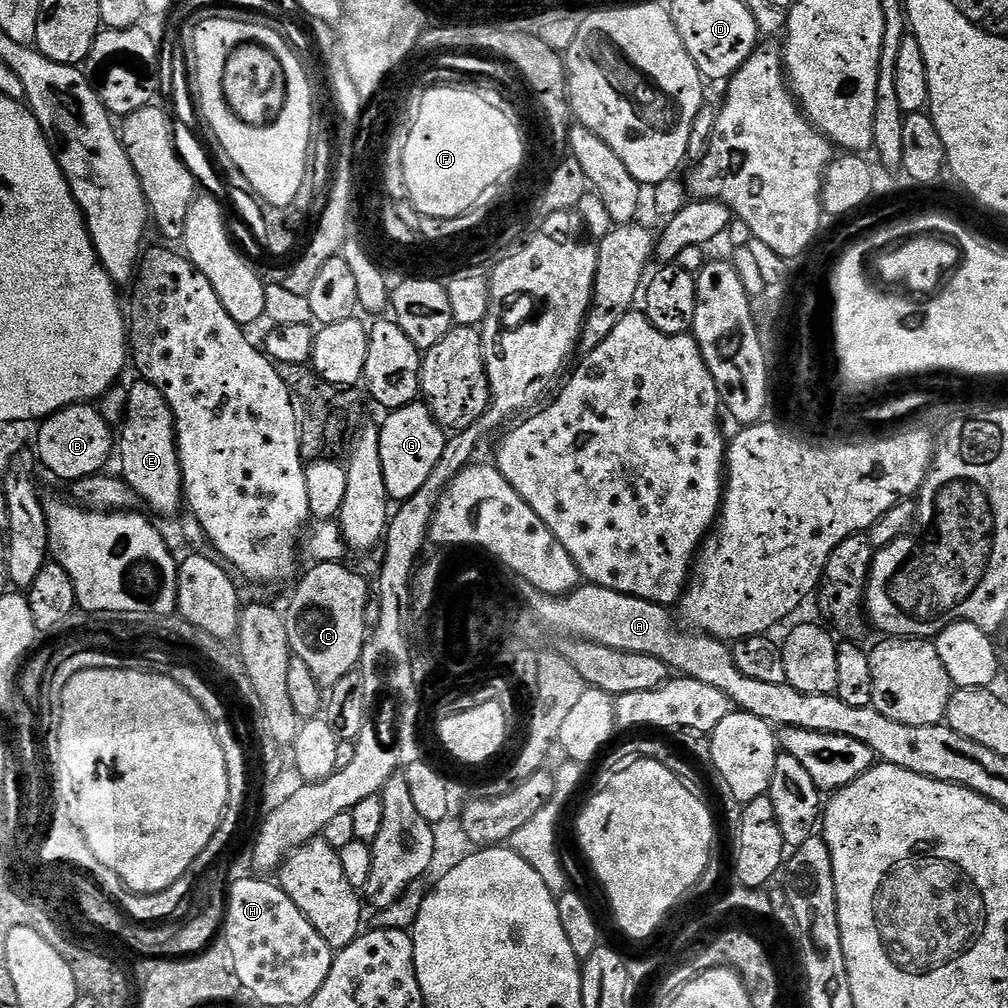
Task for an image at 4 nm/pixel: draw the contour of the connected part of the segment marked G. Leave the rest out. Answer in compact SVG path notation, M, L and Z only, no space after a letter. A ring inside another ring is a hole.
M413 402L405 408L393 408L379 425L382 473L385 486L393 501L403 502L418 493L442 458L446 441L445 429L436 423L432 411L423 402Z

